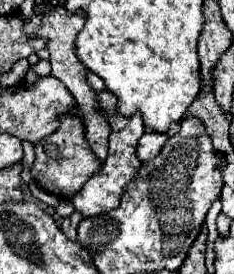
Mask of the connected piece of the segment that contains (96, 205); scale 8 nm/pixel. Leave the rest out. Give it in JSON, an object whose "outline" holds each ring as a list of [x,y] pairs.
{"outline":[[[99,91],[97,93],[97,109],[105,115],[107,123],[111,125],[111,135],[109,135],[109,155],[107,159],[103,161],[101,169],[69,199],[75,209],[83,215],[83,217],[91,217],[91,215],[99,215],[99,213],[107,213],[111,209],[115,209],[119,205],[119,199],[121,199],[121,193],[123,189],[127,187],[127,183],[131,179],[135,179],[135,173],[137,169],[141,167],[141,161],[137,159],[135,155],[135,149],[137,149],[137,141],[141,139],[141,135],[145,133],[145,127],[143,127],[143,121],[139,115],[133,115],[133,117],[121,117],[117,111],[115,111],[115,103],[117,103],[117,97],[113,97],[113,93],[107,93],[105,91]]]}

